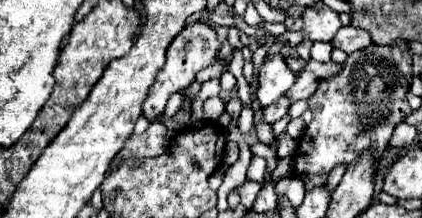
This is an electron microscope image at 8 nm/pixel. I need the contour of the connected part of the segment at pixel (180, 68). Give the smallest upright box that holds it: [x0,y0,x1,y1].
[143,18,221,120]

